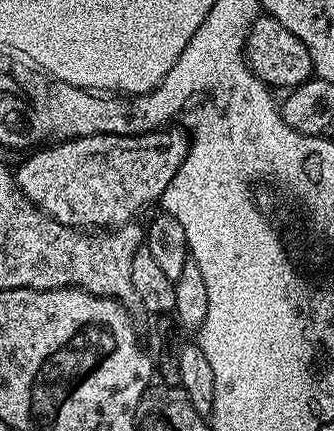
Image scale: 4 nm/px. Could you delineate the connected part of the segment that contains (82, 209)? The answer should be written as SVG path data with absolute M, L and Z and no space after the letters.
M163 128L149 130L146 134L93 134L83 138L58 140L45 148L33 151L16 169L16 181L22 195L39 210L44 211L47 219L65 226L81 228L90 232L95 228L117 228L133 222L145 206L161 199L163 192L172 184L172 176L184 164L190 151L187 131L182 128Z

